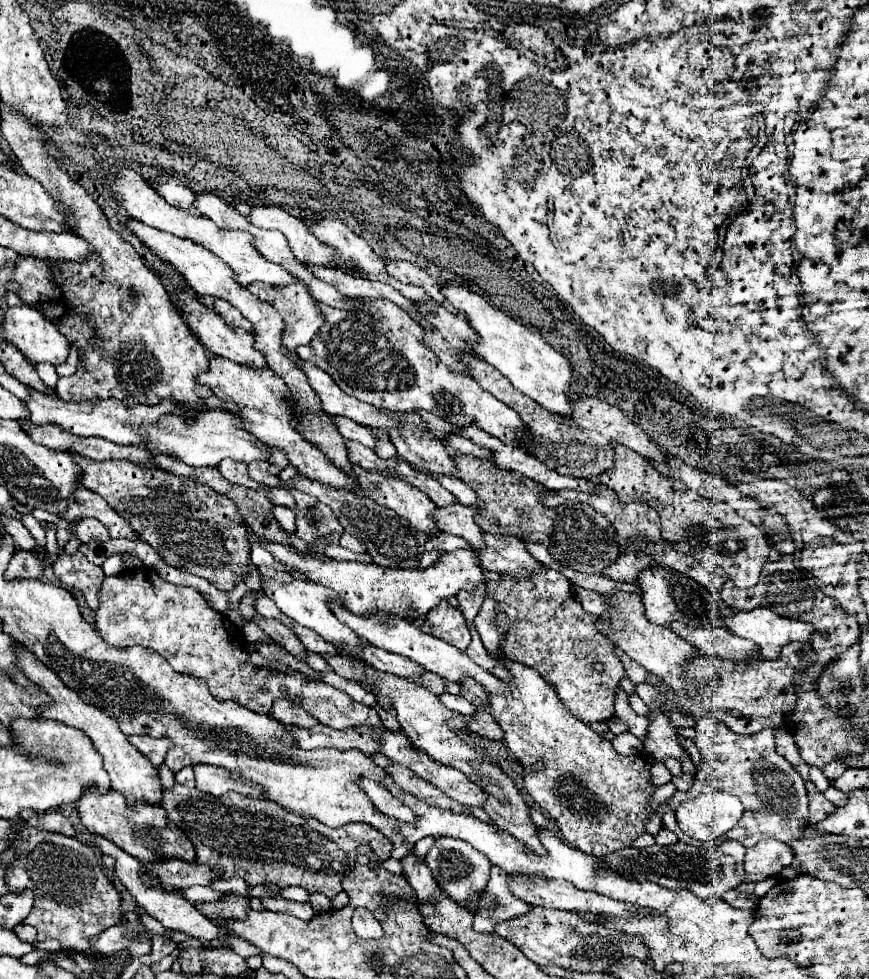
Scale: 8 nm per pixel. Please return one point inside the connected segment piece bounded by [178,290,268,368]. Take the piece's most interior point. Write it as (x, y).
(220, 339)

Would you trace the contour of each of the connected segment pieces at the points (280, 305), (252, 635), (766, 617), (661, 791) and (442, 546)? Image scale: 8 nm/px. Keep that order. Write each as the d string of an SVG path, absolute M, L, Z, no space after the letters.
M250 284L248 290L260 300L270 302L282 314L286 322L284 346L292 350L300 344L310 344L320 326L324 326L324 314L320 312L318 300L302 284Z
M254 622L244 624L242 632L244 632L244 638L246 638L250 644L276 644L276 642L274 642L266 632L262 632L260 626L254 624Z
M768 608L734 612L726 618L726 626L736 636L756 642L760 646L760 654L766 660L778 660L786 644L794 640L810 642L814 634L814 626L810 622L784 618Z
M668 782L668 784L662 784L662 786L658 788L658 792L654 794L654 798L652 798L652 802L650 802L650 804L652 804L654 808L658 808L658 804L660 804L662 800L670 798L674 792L676 792L676 786L674 786L672 782Z
M442 532L440 536L434 536L428 540L426 550L432 550L432 548L438 548L438 551L452 552L457 549L470 548L470 545L464 538Z

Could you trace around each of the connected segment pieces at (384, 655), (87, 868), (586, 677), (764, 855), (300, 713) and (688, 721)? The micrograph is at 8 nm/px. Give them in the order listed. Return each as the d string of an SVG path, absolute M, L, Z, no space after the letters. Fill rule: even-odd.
M366 644L364 652L362 652L362 658L372 664L374 668L378 670L384 670L384 672L390 672L394 676L400 676L400 678L418 678L424 672L424 668L412 664L412 660L404 660L404 656L396 656L396 654L390 654L390 652L384 652L372 644Z
M20 828L14 846L18 858L8 866L6 884L12 892L24 888L34 892L34 908L24 922L38 930L38 940L56 938L64 950L96 956L98 952L88 946L88 940L118 924L122 912L120 894L102 872L94 850L76 838L36 828Z
M544 568L542 574L528 578L528 580L510 580L502 576L500 582L488 582L484 604L474 618L474 626L482 638L482 644L490 652L492 658L502 662L502 656L512 662L520 662L538 670L538 674L554 688L560 702L584 724L590 722L604 722L614 716L614 702L616 692L620 688L620 680L626 676L626 668L614 652L612 640L602 634L596 626L596 616L584 612L582 604L572 594L572 584L560 572ZM498 614L506 614L508 630L502 630L496 624Z
M762 840L756 846L746 850L744 856L744 870L748 874L762 874L762 876L776 876L782 868L790 866L794 860L792 850L782 844L780 840Z
M276 700L270 714L284 722L284 724L296 724L296 726L302 726L302 728L312 728L318 724L318 720L314 716L308 716L308 712L304 712L304 708L300 708L300 704L292 702L292 700Z
M673 712L668 718L670 718L670 722L672 722L676 728L694 727L696 724L696 721L691 716L685 715L682 712Z

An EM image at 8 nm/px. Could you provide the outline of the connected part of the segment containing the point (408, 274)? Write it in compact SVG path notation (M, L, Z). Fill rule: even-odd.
M388 260L386 270L388 270L388 274L396 276L404 284L422 286L432 296L432 300L436 300L440 306L444 306L444 294L440 292L440 284L434 278L430 278L428 272L424 272L422 268L410 264L410 262L404 262L404 260Z

